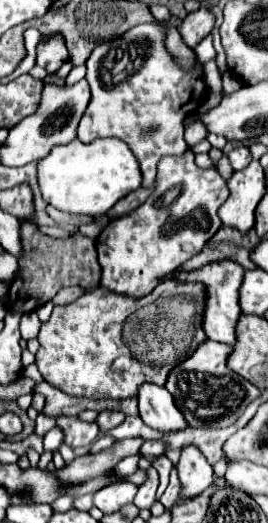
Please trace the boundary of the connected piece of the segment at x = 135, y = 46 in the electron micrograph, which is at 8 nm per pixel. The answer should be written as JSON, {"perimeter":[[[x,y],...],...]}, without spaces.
{"perimeter":[[[139,24],[133,30],[125,32],[121,38],[113,42],[105,42],[97,46],[89,60],[87,60],[87,82],[91,86],[91,102],[81,116],[81,122],[77,126],[77,140],[91,142],[95,138],[115,136],[127,142],[137,156],[143,172],[143,188],[149,188],[155,180],[157,162],[163,156],[183,154],[189,150],[183,140],[183,118],[197,110],[205,98],[205,84],[201,88],[201,74],[199,72],[183,72],[175,62],[173,56],[163,46],[165,30],[155,24]]]}

